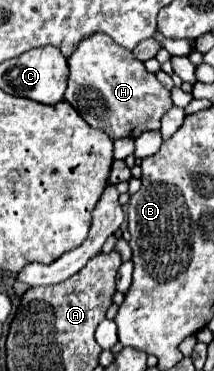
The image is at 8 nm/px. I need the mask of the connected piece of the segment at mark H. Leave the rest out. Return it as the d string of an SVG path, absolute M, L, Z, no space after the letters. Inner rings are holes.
M88 35L88 39L82 39L68 57L68 67L70 75L64 99L90 127L102 129L110 139L136 139L144 131L158 131L160 117L172 107L170 91L160 85L156 75L146 71L132 51L124 51L108 35Z

